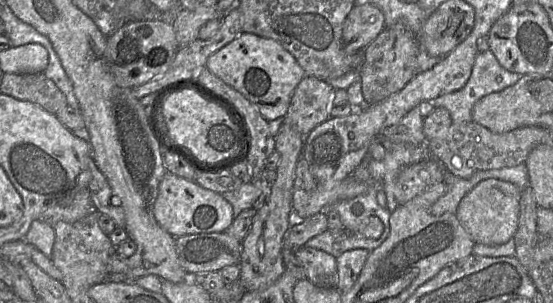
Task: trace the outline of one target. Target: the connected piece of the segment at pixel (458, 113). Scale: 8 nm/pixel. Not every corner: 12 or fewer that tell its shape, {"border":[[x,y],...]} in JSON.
{"border":[[479,52],[466,85],[431,100],[452,122],[472,122],[477,101],[522,75]]}

